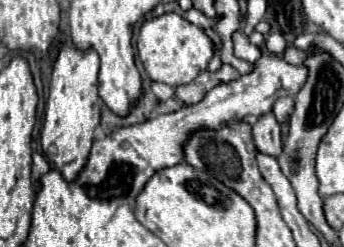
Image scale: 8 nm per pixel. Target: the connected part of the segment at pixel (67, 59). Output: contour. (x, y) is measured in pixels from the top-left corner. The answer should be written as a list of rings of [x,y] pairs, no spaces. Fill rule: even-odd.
[[[63,45],[51,75],[49,99],[45,109],[45,123],[41,131],[41,149],[47,161],[65,177],[65,181],[75,181],[77,173],[85,167],[91,151],[93,131],[99,125],[99,95],[97,95],[97,73],[99,57],[93,49],[77,51],[75,47]]]

